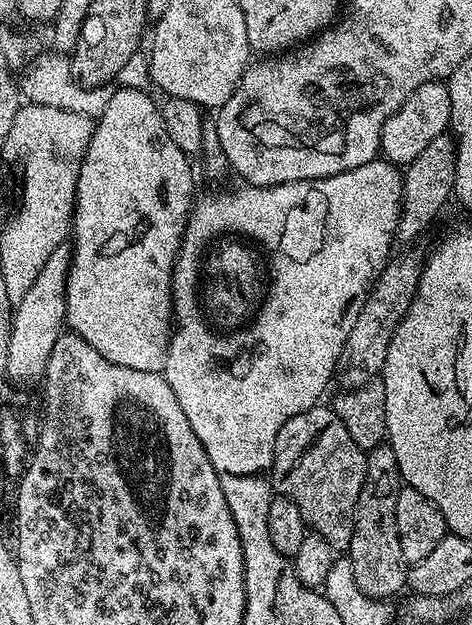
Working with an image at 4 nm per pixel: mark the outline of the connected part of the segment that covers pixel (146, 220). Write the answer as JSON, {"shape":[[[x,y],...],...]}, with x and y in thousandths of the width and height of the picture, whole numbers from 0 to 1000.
{"shape":[[[252,139],[235,152],[235,160],[216,171],[206,184],[201,211],[184,234],[176,261],[167,267],[167,282],[159,298],[159,341],[155,346],[155,400],[150,429],[142,446],[142,509],[140,522],[157,534],[169,536],[182,549],[197,552],[214,571],[273,590],[343,595],[345,581],[354,576],[354,555],[362,550],[367,528],[367,486],[362,482],[362,438],[371,429],[371,408],[379,403],[379,386],[388,381],[388,360],[396,354],[396,339],[405,334],[405,267],[400,251],[358,221],[345,205],[345,179],[335,163],[311,154],[309,144]]]}

